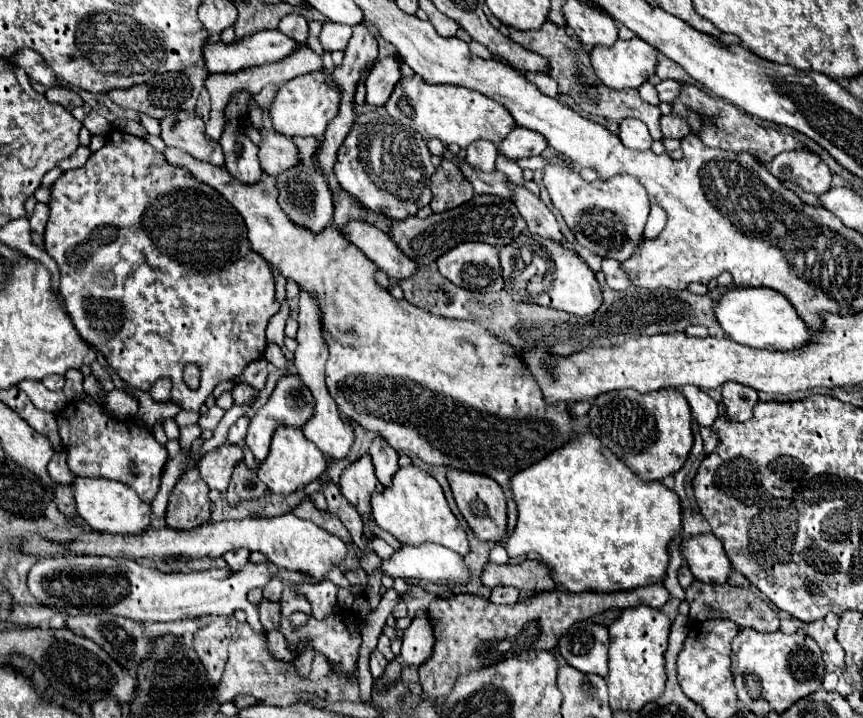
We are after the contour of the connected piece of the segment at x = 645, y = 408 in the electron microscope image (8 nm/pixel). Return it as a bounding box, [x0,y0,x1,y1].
[589,388,693,480]

